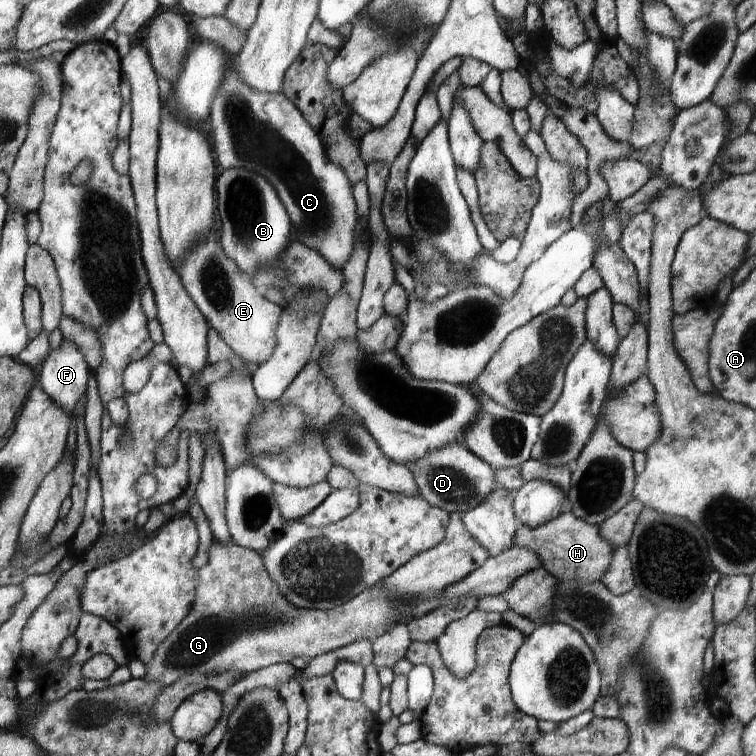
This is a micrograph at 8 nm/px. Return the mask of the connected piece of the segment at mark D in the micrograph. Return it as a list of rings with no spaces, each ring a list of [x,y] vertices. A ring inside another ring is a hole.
[[[463,443],[448,444],[438,452],[430,452],[430,456],[418,460],[416,464],[407,464],[414,476],[418,493],[422,494],[431,505],[445,509],[446,512],[464,514],[485,503],[498,490],[498,482],[494,476],[494,468],[473,453]]]

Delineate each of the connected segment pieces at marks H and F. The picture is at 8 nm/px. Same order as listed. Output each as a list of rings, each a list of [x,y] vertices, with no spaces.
[[[564,509],[556,518],[536,528],[528,528],[518,523],[517,540],[513,546],[522,546],[530,548],[532,552],[538,552],[542,567],[548,569],[558,580],[584,582],[601,582],[613,568],[613,555],[616,552],[614,544],[610,545],[602,536],[599,525],[588,524],[568,509]]]
[[[65,338],[41,367],[39,385],[46,388],[62,408],[74,414],[80,400],[89,392],[92,370],[82,348],[73,339]]]

